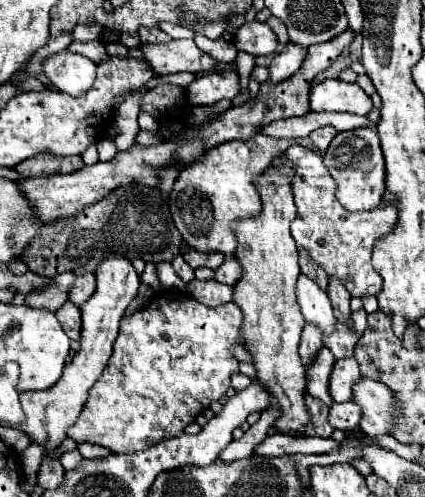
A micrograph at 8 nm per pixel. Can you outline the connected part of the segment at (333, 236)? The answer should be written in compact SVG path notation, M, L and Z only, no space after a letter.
M292 145L286 149L288 159L296 163L296 175L292 179L292 193L298 207L298 215L292 221L292 237L298 247L304 247L316 265L320 265L328 275L338 277L352 297L362 295L378 295L382 289L382 277L372 267L372 247L374 241L396 225L396 205L376 207L374 211L348 213L338 203L334 191L336 183L328 175L322 155L312 153L302 145Z

